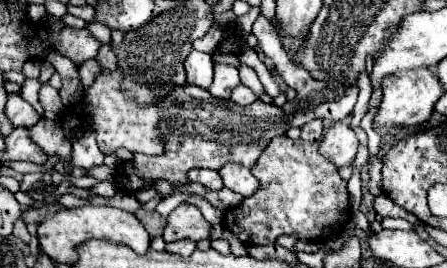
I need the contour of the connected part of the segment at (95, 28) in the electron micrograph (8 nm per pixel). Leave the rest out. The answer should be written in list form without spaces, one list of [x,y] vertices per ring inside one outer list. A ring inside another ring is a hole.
[[[92,22],[87,24],[90,34],[98,39],[101,44],[109,44],[111,41],[111,29],[102,23]]]

